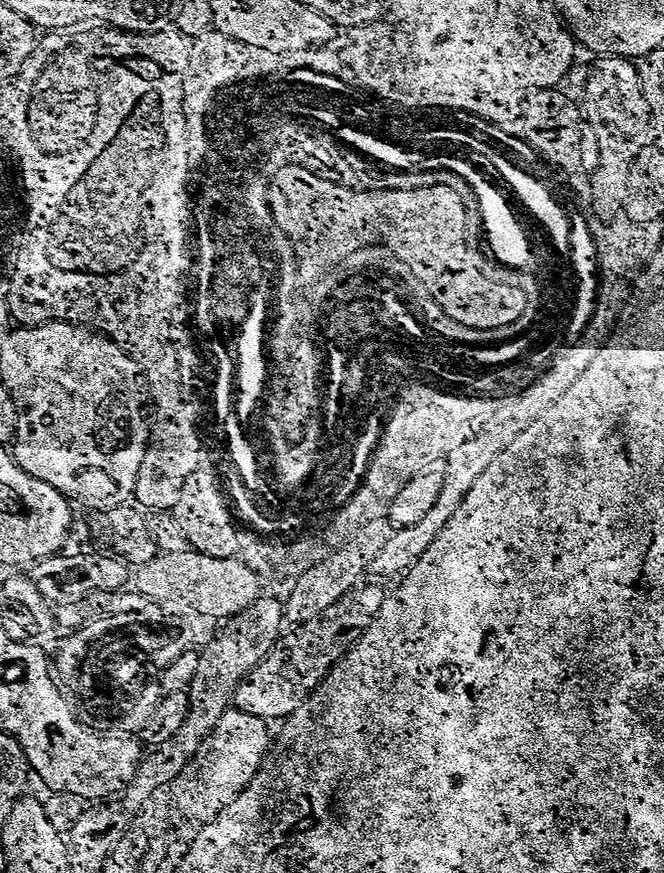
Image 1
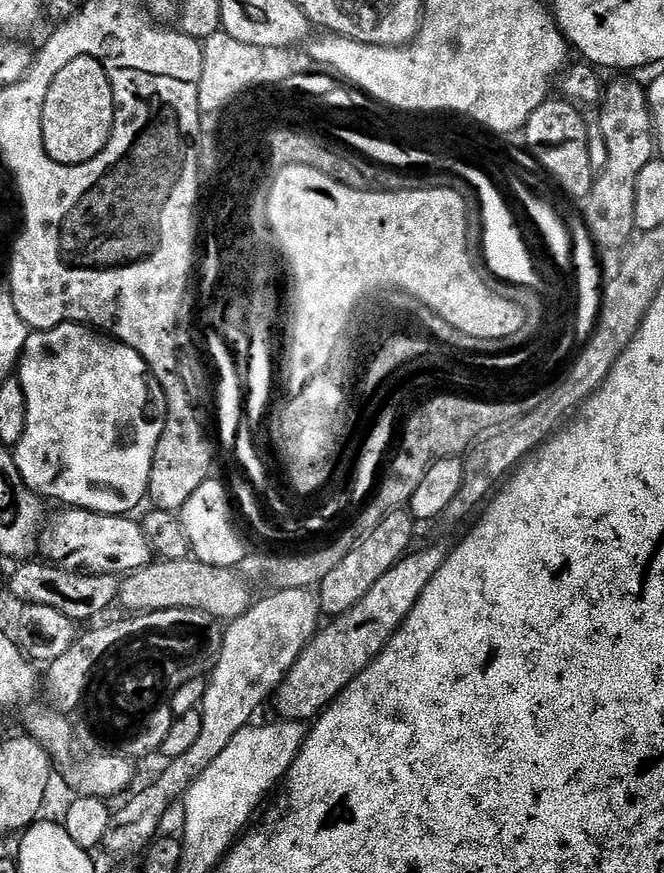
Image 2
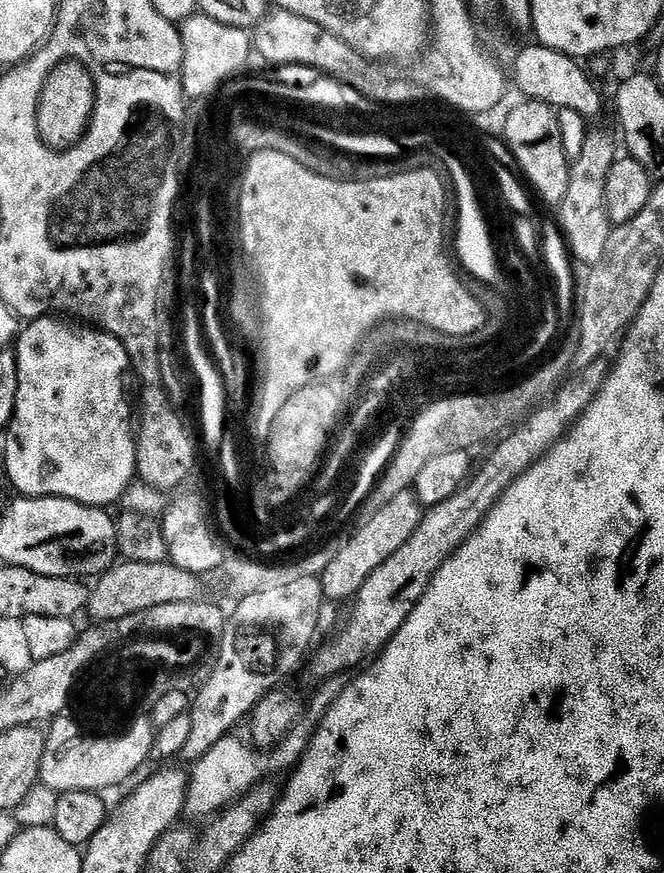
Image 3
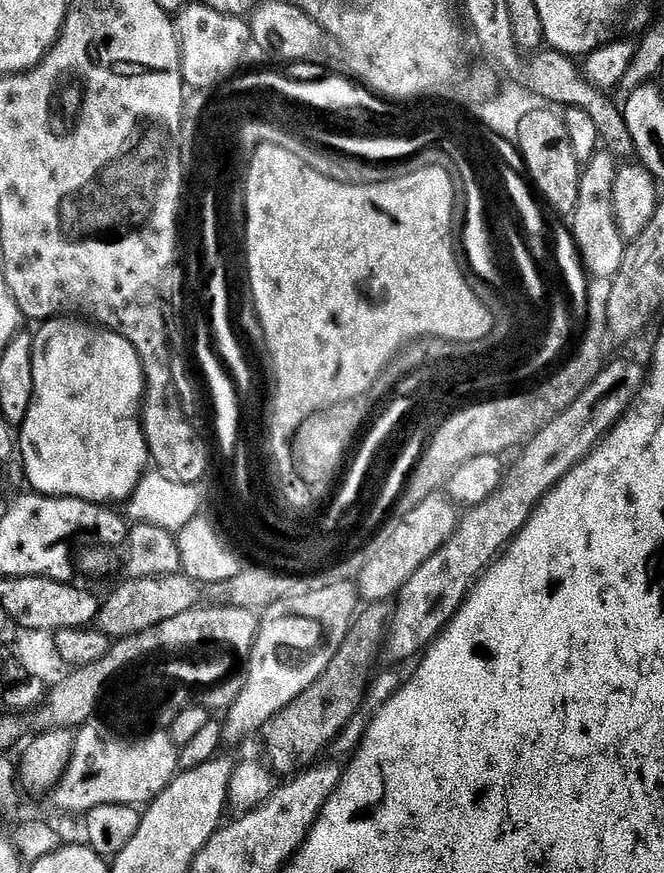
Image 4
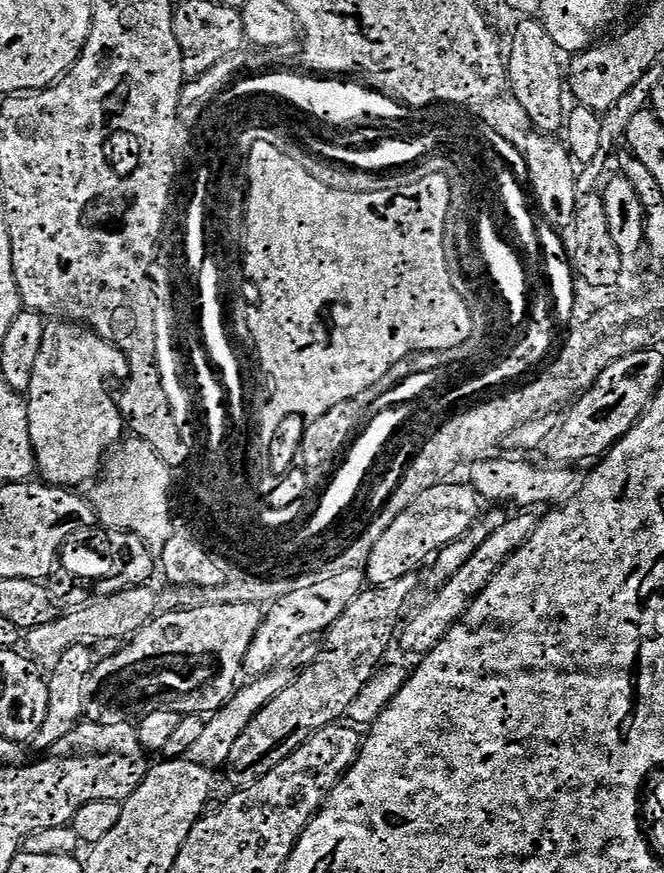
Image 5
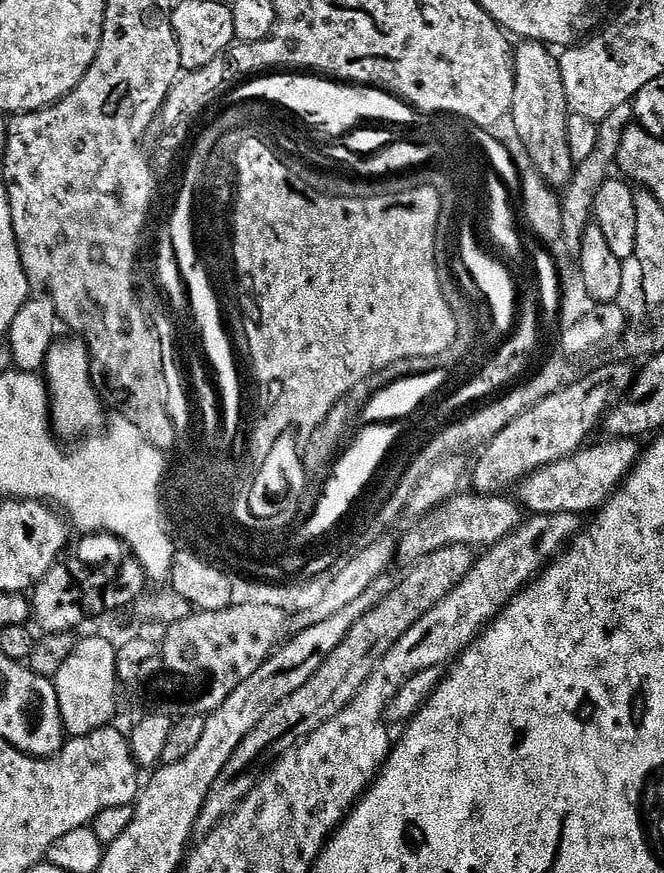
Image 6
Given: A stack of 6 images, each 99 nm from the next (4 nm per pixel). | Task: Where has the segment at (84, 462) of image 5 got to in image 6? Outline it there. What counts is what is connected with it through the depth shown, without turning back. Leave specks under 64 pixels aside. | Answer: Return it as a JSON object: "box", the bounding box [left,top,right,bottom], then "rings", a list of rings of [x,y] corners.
{"box":[42,338,106,442],"rings":[[[58,338],[53,342],[42,369],[42,375],[48,386],[52,431],[64,442],[69,442],[68,440],[76,442],[95,433],[106,420],[106,409],[100,405],[100,396],[92,385],[94,369],[88,345],[79,338],[71,339]]]}

